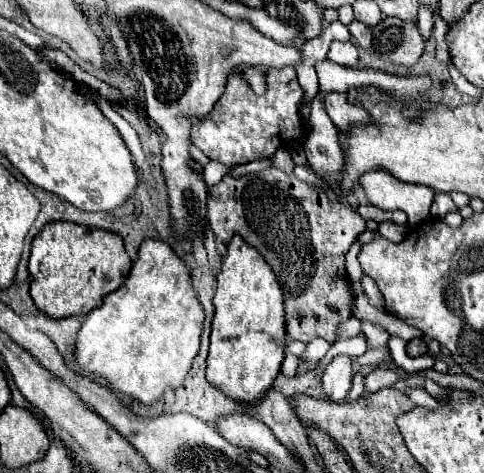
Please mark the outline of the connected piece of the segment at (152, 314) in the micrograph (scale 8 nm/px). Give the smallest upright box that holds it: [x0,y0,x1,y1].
[76,239,204,405]

